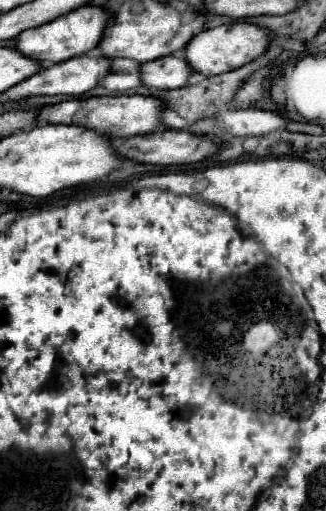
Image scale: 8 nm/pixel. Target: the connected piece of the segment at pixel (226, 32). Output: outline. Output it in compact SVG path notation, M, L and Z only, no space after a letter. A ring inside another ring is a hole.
M233 23L233 25L219 25L213 29L205 29L197 33L189 45L185 47L185 61L195 73L201 73L205 77L221 75L233 69L239 69L241 65L253 61L259 57L269 45L269 31L265 27L249 25L249 23Z

